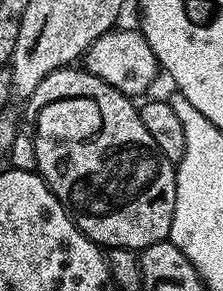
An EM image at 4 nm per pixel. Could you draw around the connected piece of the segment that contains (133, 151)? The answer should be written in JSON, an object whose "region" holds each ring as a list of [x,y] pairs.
{"region":[[[69,66],[46,74],[46,78],[42,78],[42,82],[38,82],[38,90],[34,90],[34,94],[27,97],[26,104],[28,104],[29,110],[36,115],[36,137],[32,140],[32,152],[36,155],[35,171],[39,172],[40,177],[47,182],[51,192],[62,202],[62,206],[72,217],[78,230],[82,230],[82,234],[86,234],[92,241],[105,249],[143,250],[154,242],[168,239],[174,218],[174,206],[176,205],[176,170],[166,158],[166,154],[162,154],[162,150],[158,150],[158,145],[154,142],[154,138],[150,138],[146,126],[142,126],[142,118],[137,105],[129,97],[125,96],[123,92],[119,92],[114,86],[102,82],[102,78],[85,72],[83,67]]]}

